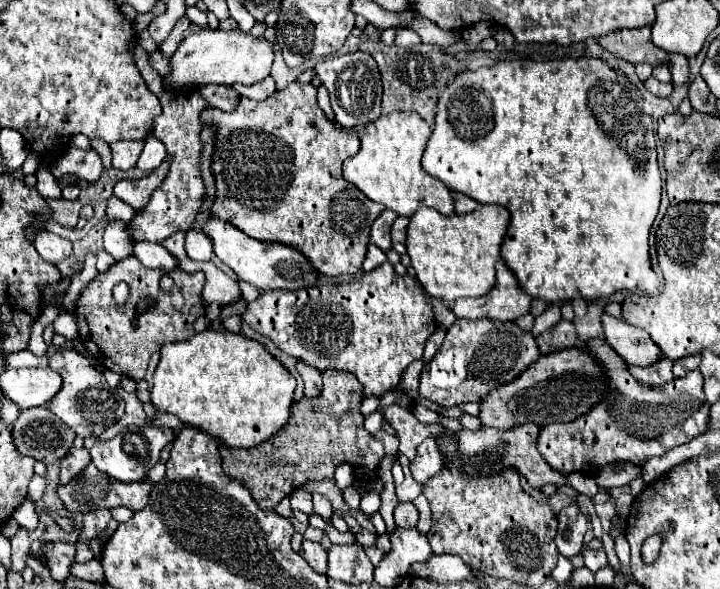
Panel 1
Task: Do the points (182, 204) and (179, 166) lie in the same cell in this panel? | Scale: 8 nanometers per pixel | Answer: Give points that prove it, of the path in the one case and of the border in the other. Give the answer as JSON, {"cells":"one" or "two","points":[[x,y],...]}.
{"cells":"one","points":[[182,200],[175,183]]}

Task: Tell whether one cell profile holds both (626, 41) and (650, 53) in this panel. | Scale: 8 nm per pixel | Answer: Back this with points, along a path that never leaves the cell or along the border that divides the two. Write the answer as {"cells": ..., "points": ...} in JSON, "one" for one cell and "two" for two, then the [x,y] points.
{"cells":"one","points":[[638,46]]}

